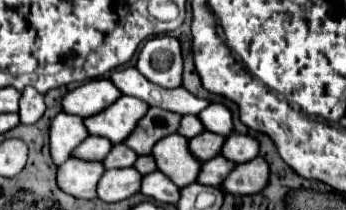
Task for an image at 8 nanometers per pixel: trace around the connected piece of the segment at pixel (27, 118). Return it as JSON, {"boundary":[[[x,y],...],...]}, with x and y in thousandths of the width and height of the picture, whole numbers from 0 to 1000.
{"boundary":[[[69,419],[64,457],[58,457],[58,581],[64,590],[104,590],[121,543],[127,543],[133,505],[127,505],[127,457],[116,438],[104,438],[98,419]]]}

